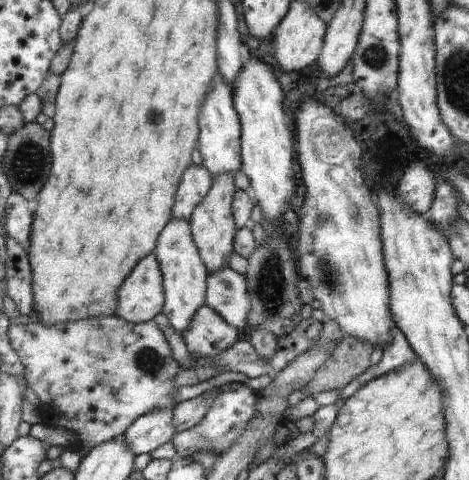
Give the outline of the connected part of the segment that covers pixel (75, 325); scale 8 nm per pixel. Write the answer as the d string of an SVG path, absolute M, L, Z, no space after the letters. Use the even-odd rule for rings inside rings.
M103 315L87 320L65 321L50 325L32 319L30 324L14 324L9 328L11 344L26 369L29 386L42 402L39 411L48 427L62 427L79 439L68 448L88 456L98 446L124 439L127 431L142 417L160 409L178 406L174 396L180 390L176 384L183 368L174 358L174 348L164 330L152 320L128 323L117 315Z

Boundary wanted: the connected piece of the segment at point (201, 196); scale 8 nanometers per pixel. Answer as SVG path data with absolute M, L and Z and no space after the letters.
M202 164L190 166L186 170L185 178L177 195L174 217L189 220L196 207L205 201L212 185L212 176Z

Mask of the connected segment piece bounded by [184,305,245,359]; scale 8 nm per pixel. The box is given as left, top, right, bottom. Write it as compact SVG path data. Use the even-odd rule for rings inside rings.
M202 306L186 332L185 343L192 356L216 357L237 345L245 334L226 323L210 306Z

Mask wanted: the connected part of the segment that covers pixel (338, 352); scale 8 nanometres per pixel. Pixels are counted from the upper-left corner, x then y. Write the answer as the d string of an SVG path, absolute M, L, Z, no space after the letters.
M345 336L301 391L312 396L325 391L340 391L371 367L373 347Z

